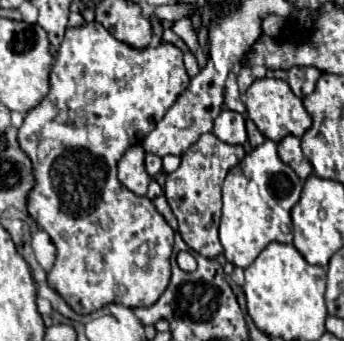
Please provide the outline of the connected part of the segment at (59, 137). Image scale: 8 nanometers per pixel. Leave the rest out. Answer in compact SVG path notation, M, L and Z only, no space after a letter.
M96 21L66 29L50 71L50 93L38 107L26 113L18 129L18 143L34 167L34 187L26 203L28 213L56 245L56 263L48 273L48 283L60 291L76 313L86 315L112 301L132 309L148 307L168 287L174 231L148 197L128 191L118 181L116 163L132 145L144 141L166 109L188 87L188 81L183 53L170 43L136 51L114 39Z

